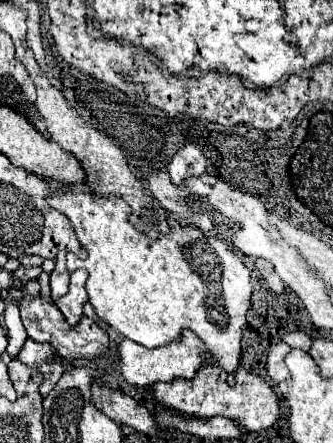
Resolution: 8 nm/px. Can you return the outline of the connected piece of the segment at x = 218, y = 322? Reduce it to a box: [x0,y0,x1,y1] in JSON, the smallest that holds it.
[48,189,252,383]

